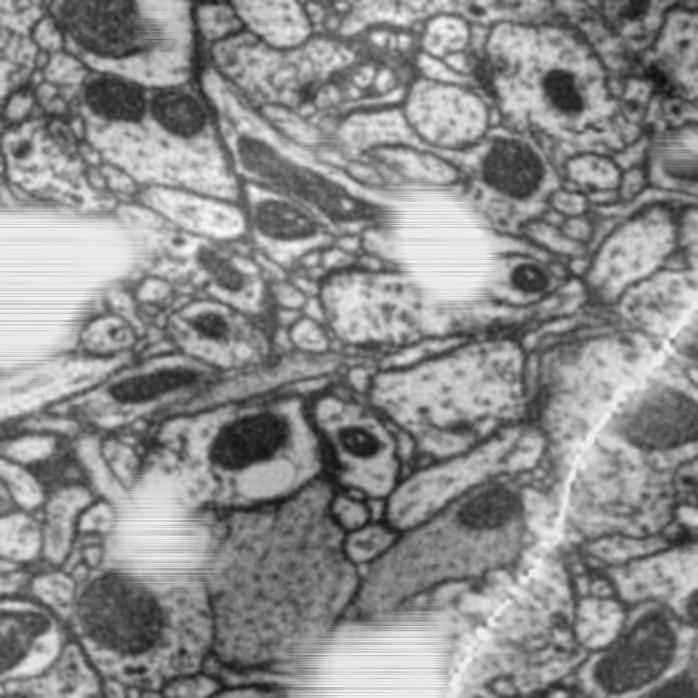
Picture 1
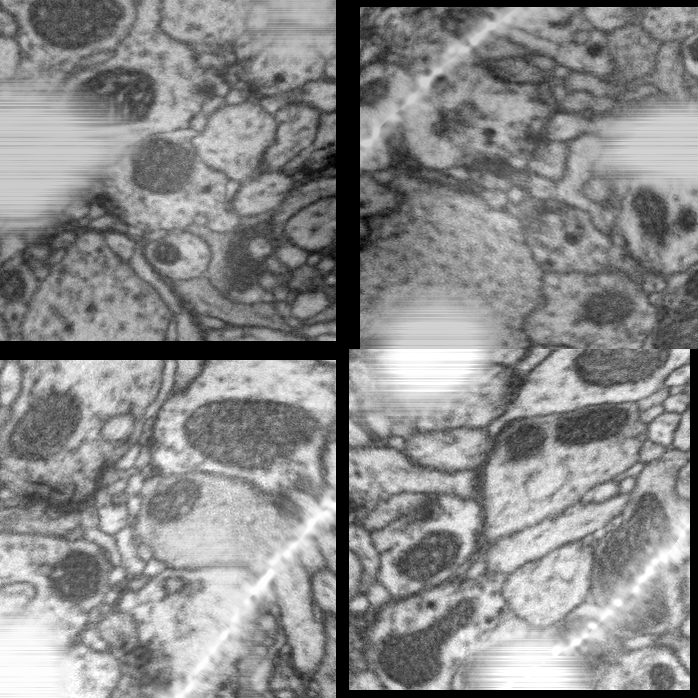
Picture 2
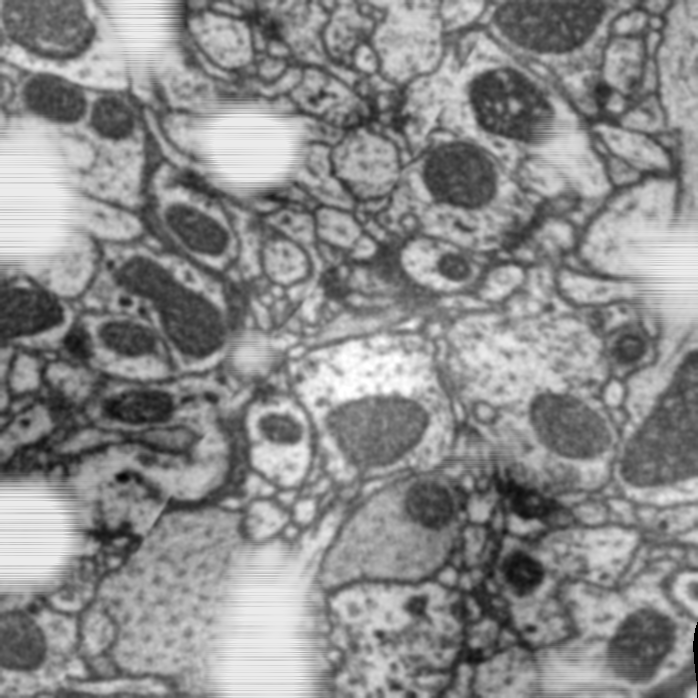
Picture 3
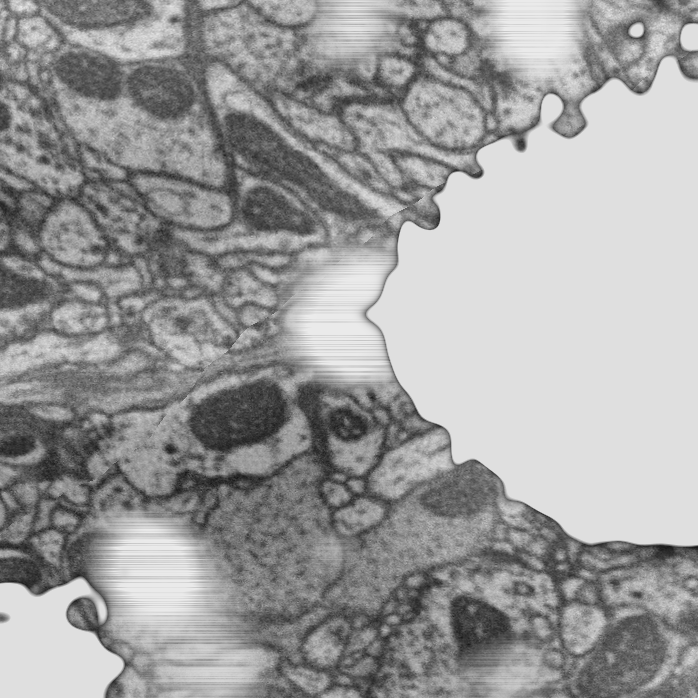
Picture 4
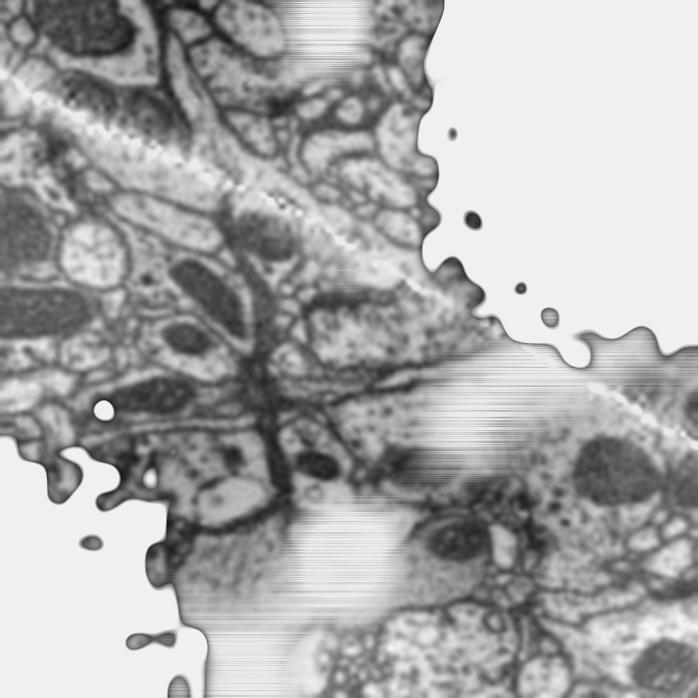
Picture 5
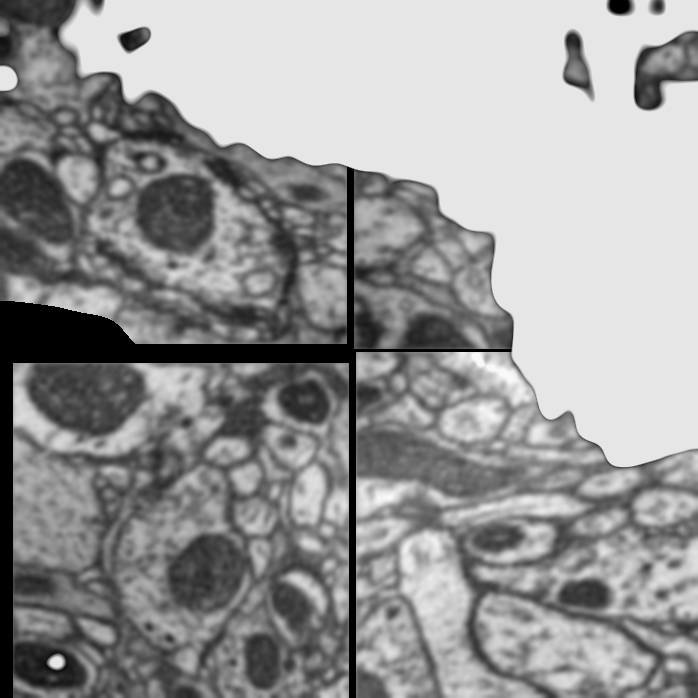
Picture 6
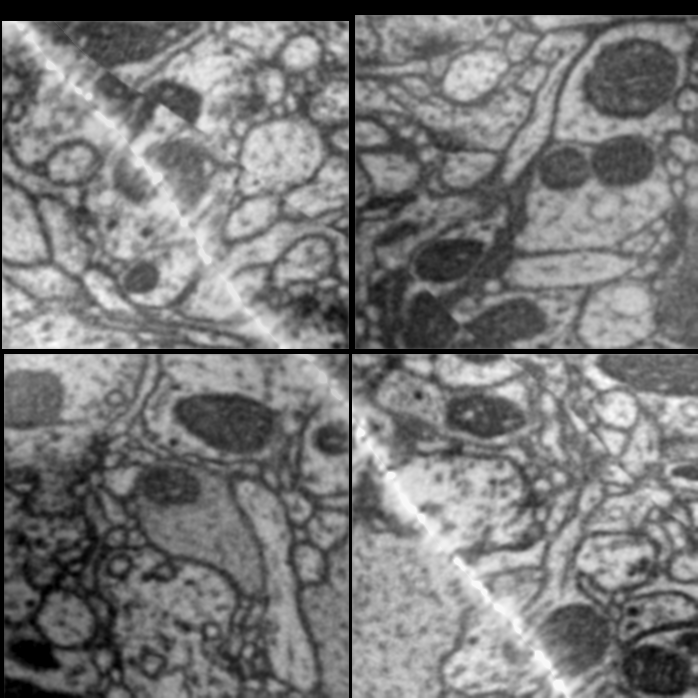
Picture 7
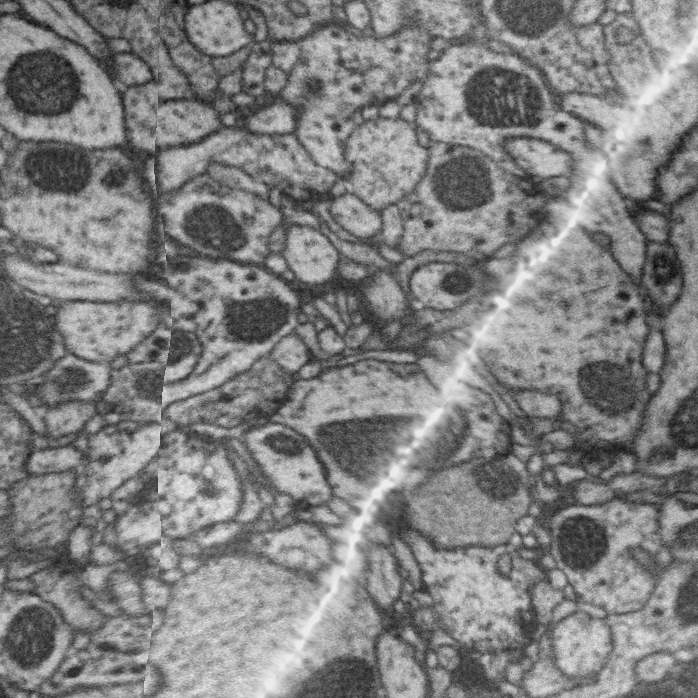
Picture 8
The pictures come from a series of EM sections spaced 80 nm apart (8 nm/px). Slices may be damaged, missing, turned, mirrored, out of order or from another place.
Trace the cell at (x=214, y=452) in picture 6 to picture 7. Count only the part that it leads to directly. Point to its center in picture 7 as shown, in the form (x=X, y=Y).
(x=618, y=561)

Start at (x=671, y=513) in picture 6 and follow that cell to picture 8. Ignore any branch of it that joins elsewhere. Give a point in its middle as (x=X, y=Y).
(x=311, y=256)

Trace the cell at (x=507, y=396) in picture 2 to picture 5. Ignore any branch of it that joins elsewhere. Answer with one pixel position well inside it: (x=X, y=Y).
(x=239, y=83)

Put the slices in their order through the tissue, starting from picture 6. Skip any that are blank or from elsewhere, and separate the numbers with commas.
6, 4, 1, 5, 7, 3, 2, 8

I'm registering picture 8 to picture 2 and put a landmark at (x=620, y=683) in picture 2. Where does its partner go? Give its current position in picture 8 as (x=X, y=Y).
(x=13, y=423)

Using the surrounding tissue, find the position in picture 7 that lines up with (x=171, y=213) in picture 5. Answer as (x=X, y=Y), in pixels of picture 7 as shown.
(x=549, y=262)

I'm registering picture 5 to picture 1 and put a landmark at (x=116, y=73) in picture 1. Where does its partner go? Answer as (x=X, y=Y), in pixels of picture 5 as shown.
(x=91, y=74)

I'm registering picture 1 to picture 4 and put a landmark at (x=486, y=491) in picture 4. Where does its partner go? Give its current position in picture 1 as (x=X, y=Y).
(x=512, y=504)

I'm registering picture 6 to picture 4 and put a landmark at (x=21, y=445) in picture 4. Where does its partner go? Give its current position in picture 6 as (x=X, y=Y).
(x=295, y=406)

